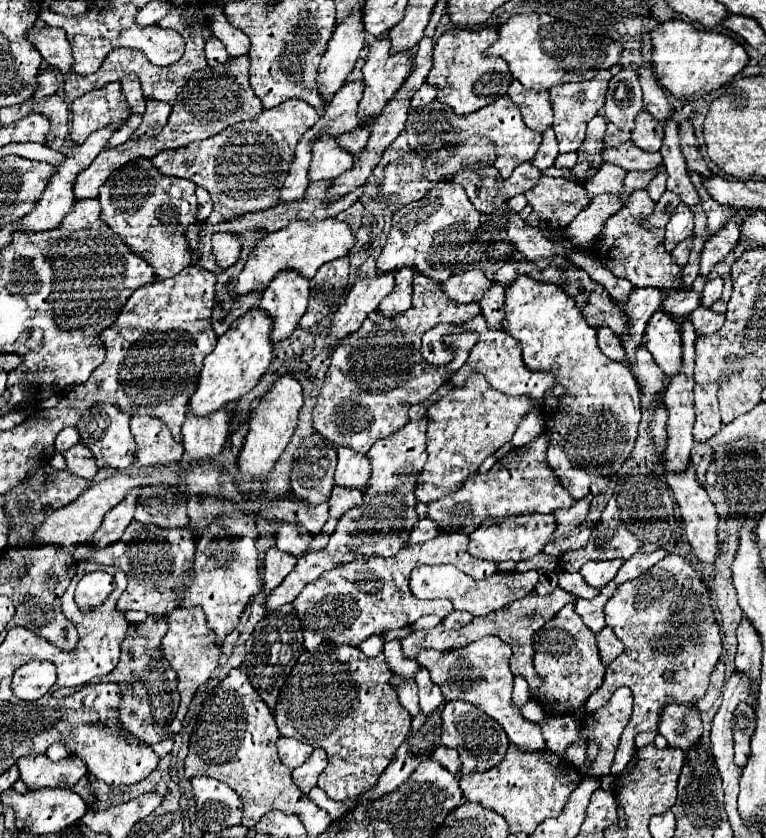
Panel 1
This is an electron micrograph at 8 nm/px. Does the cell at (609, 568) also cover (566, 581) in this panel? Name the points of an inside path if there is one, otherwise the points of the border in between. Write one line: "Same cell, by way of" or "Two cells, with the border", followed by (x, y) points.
Two cells, with the border (579, 573), (581, 573), (581, 576), (583, 576), (585, 582), (587, 582), (589, 586), (595, 588), (596, 591)

